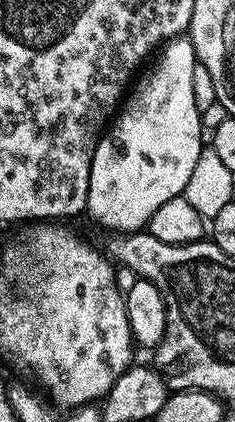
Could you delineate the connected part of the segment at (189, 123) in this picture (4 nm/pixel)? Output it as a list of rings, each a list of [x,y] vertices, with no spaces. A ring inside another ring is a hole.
[[[190,36],[174,37],[168,41],[158,50],[154,61],[155,66],[152,67],[143,90],[135,94],[132,92],[126,98],[125,104],[100,137],[93,155],[87,213],[97,224],[112,229],[110,232],[115,235],[146,230],[147,221],[153,211],[157,211],[157,207],[169,203],[169,199],[181,197],[189,183],[189,175],[193,175],[193,167],[205,147],[203,118],[193,95],[193,75],[197,62]]]

